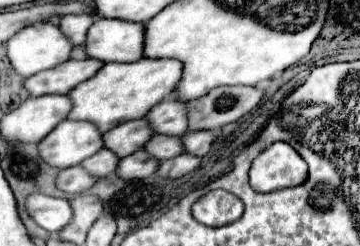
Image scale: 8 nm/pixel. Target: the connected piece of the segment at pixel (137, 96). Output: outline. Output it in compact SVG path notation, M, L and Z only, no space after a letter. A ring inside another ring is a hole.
M142 59L134 63L106 63L90 81L70 91L74 101L70 117L74 121L94 121L102 133L130 119L142 119L148 111L174 93L182 77L182 61L178 59Z

